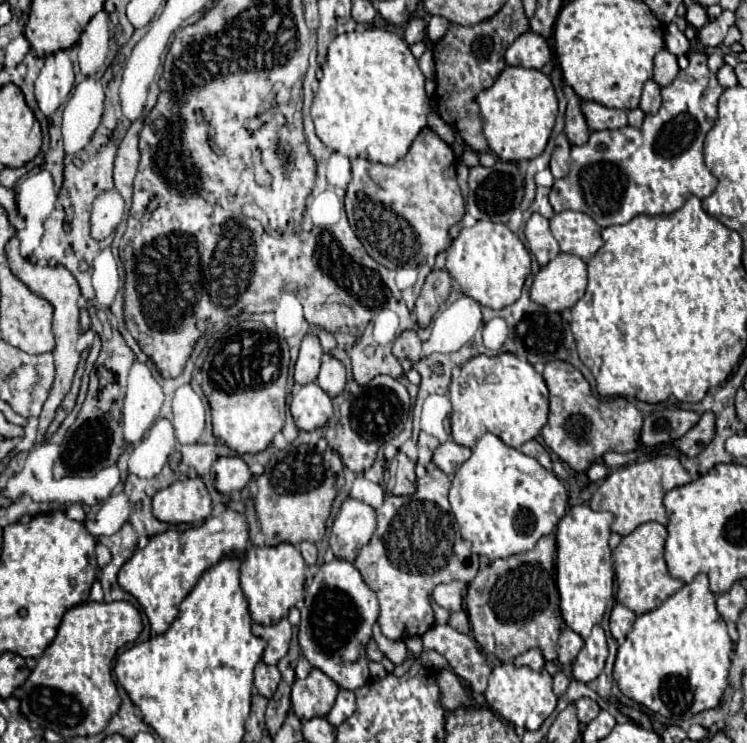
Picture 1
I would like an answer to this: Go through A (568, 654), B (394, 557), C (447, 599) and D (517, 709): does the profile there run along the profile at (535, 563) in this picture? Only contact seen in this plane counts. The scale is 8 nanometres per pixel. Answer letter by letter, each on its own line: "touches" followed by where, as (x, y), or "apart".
A: touches (557, 644)
B: touches (477, 571)
C: touches (464, 595)
D: touches (505, 661)

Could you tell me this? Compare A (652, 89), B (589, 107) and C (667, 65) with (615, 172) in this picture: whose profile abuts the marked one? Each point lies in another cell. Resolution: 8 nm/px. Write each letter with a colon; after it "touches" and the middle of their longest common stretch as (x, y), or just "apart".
A: touches (659, 106)
B: touches (609, 129)
C: touches (672, 81)

